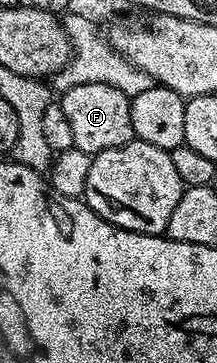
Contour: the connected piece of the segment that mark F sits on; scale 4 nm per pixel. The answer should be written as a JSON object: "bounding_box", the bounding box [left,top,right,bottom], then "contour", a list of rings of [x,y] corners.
{"bounding_box":[59,83,134,154],"contour":[[[83,83],[60,94],[59,104],[75,138],[73,148],[89,154],[102,153],[111,147],[123,147],[134,140],[131,127],[131,99],[119,91],[119,87],[107,87],[107,83]]]}

